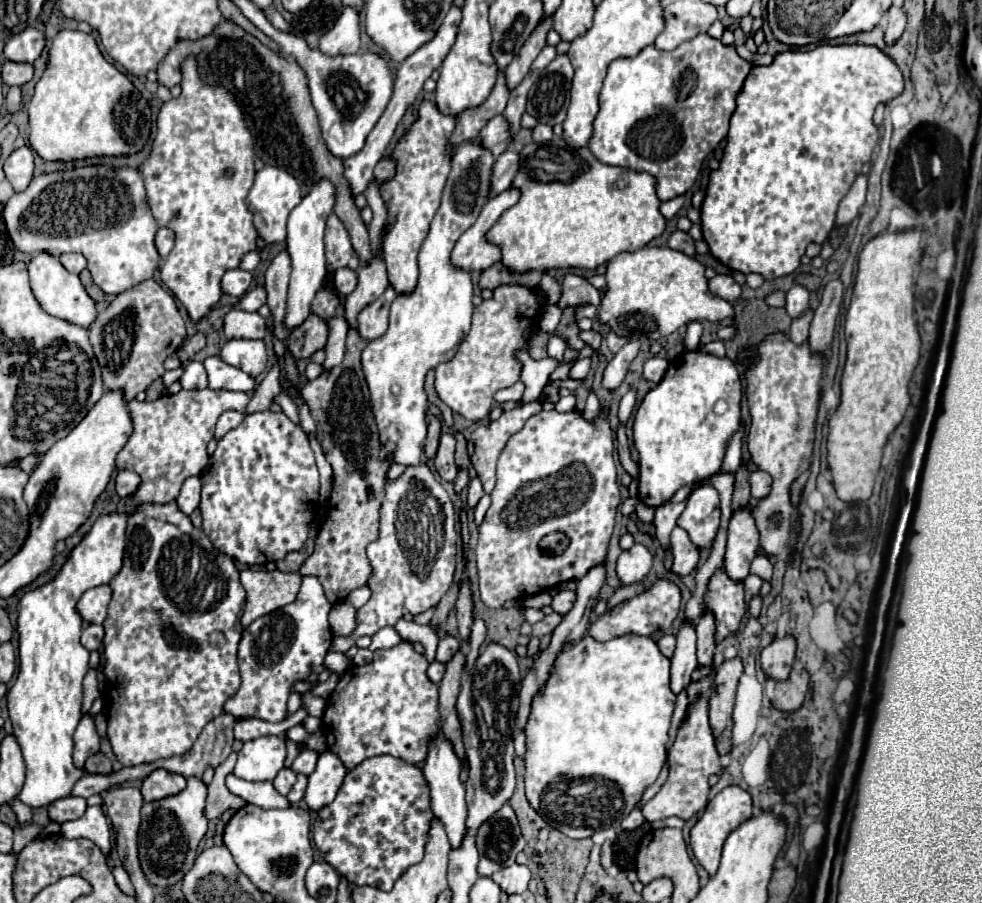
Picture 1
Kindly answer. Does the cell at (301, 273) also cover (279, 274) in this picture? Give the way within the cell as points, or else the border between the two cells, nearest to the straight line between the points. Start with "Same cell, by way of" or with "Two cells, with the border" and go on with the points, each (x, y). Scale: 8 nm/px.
Two cells, with the border (286, 247), (288, 249), (292, 263), (292, 271), (286, 300), (286, 311), (284, 316), (284, 328), (286, 329), (287, 335)

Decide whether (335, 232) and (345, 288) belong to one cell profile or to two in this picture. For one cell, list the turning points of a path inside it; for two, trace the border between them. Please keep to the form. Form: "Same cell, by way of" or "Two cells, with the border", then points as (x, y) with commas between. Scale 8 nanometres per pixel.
Two cells, with the border (333, 274), (335, 274), (340, 268), (351, 268), (352, 270), (356, 271)

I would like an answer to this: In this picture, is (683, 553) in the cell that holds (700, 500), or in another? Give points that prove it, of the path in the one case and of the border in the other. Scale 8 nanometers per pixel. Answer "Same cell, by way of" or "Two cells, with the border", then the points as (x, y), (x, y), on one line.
Two cells, with the border (677, 525), (680, 526), (680, 528), (686, 530), (686, 532), (688, 532), (688, 534), (690, 535), (690, 540), (692, 540), (692, 542), (700, 549)

